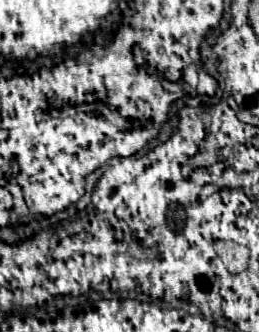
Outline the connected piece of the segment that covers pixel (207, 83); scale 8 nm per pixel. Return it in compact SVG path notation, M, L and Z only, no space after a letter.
M199 69L199 85L197 85L197 93L203 95L215 95L217 89L217 81L213 77L209 77L203 69Z

